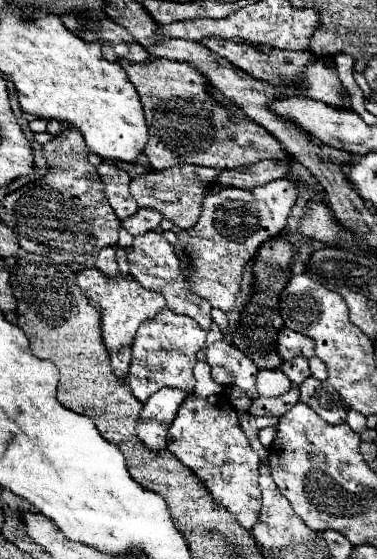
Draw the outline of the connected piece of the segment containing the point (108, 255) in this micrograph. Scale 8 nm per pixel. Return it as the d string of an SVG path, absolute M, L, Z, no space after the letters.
M104 247L100 253L98 253L98 259L96 259L96 269L102 271L106 277L114 279L118 275L118 265L114 261L114 249L112 247Z

